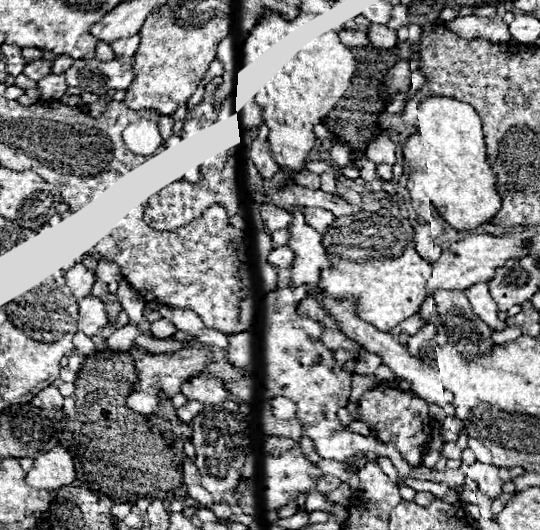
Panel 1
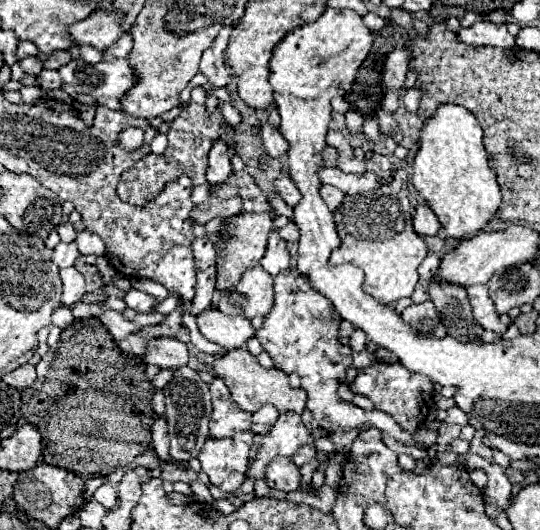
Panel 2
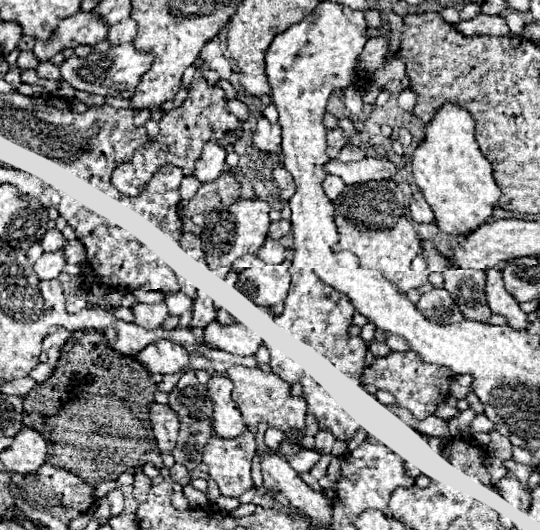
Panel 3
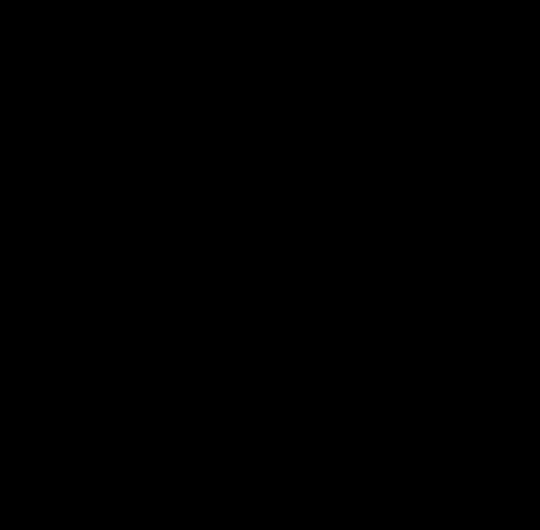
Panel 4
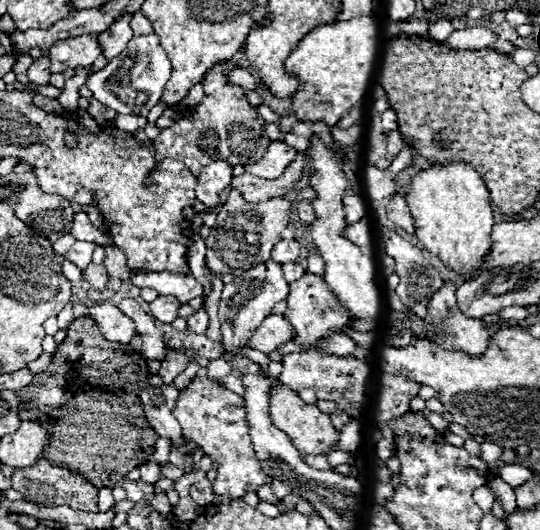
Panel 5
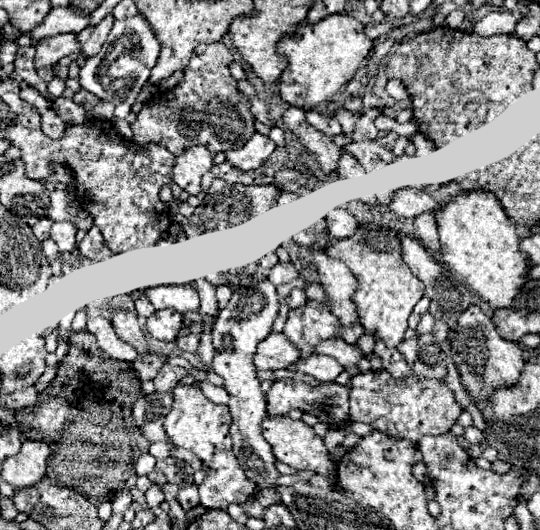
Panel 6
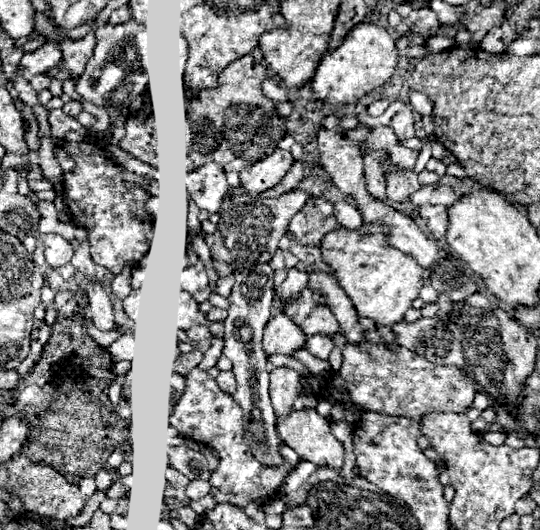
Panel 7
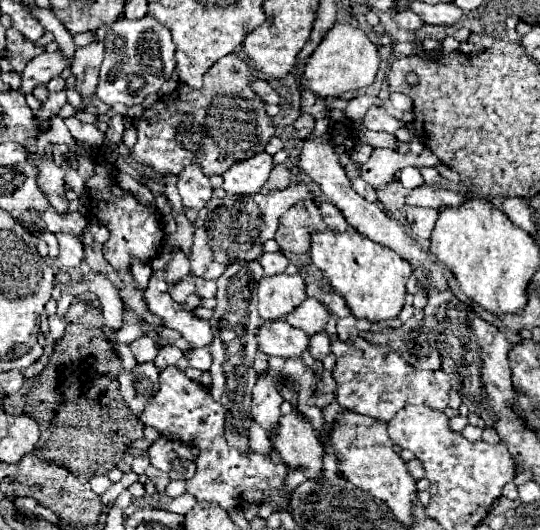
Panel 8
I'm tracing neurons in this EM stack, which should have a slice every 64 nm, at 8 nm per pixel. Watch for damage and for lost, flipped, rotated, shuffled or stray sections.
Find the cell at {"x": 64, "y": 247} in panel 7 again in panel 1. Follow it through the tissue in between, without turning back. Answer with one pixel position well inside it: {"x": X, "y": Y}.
{"x": 80, "y": 280}

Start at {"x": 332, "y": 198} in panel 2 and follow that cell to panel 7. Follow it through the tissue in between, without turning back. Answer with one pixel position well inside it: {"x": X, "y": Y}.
{"x": 348, "y": 218}

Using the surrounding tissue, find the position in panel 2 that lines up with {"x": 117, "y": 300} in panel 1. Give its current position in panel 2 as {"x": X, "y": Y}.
{"x": 97, "y": 273}

